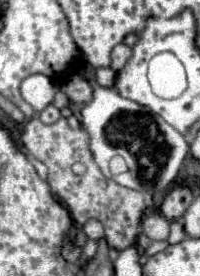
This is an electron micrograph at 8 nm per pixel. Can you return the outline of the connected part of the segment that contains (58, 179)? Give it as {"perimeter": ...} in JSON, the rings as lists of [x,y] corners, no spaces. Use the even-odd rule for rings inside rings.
{"perimeter":[[[31,118],[25,124],[25,132],[21,134],[23,146],[49,168],[49,186],[51,192],[59,196],[65,208],[69,208],[73,220],[83,226],[87,220],[97,218],[105,226],[105,236],[111,248],[125,250],[133,244],[133,240],[141,234],[141,214],[145,208],[153,206],[153,194],[137,192],[117,182],[105,178],[99,166],[93,162],[93,154],[89,150],[89,136],[85,130],[69,128],[65,118],[59,118],[55,124],[43,124],[39,118]],[[73,164],[85,164],[85,174],[75,174]]]}

